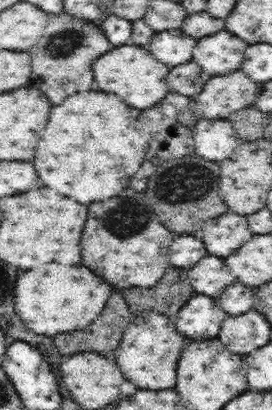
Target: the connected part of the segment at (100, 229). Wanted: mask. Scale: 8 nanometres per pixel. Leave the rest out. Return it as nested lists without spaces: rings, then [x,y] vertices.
[[[125,188],[125,192],[113,196],[111,200],[93,202],[89,206],[89,218],[81,236],[81,256],[87,268],[103,276],[115,288],[147,288],[155,286],[165,274],[171,242],[173,232],[157,220],[147,194]]]

